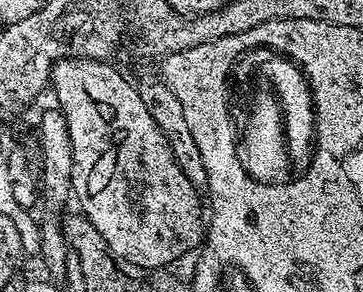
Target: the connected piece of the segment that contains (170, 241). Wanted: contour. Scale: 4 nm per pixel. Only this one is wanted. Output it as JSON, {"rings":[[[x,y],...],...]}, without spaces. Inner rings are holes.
{"rings":[[[65,57],[54,63],[52,90],[58,96],[57,108],[66,116],[74,152],[72,193],[76,201],[78,197],[81,216],[87,217],[92,227],[104,235],[110,252],[119,262],[138,269],[158,269],[192,252],[201,241],[203,244],[204,201],[198,198],[200,190],[188,181],[188,175],[176,163],[168,139],[156,127],[156,119],[148,115],[137,84],[129,81],[116,66],[88,57]]]}

